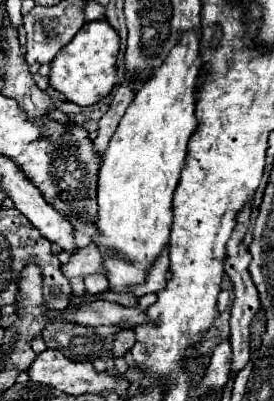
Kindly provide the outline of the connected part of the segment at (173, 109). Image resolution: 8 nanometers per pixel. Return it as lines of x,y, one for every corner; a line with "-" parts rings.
186,31
180,43
174,45
174,51
170,51
170,55
166,57
166,63
154,69
154,75
150,75
150,79
142,85
142,91
136,91
134,101
120,119
120,125
114,131
108,149
102,155
102,165
98,173
100,179
96,221
100,237
96,237
94,243
104,255
104,267
108,269
106,277
110,281
110,291
114,293
130,293
130,285
142,283
148,269
164,249
166,239
170,239
170,203
186,159
188,141
198,125
194,115
194,91
198,87
202,67
204,63
200,57
200,37
196,31

